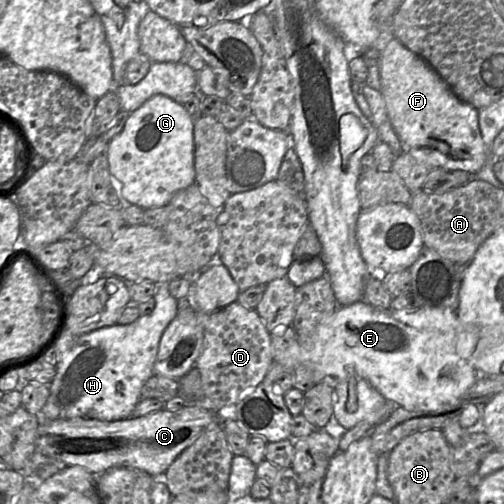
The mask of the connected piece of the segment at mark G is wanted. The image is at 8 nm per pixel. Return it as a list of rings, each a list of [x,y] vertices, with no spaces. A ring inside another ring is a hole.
[[[162,94],[153,96],[130,113],[123,130],[108,143],[105,151],[109,172],[129,204],[144,210],[163,207],[170,203],[177,192],[195,183],[193,131],[194,120],[185,107]]]

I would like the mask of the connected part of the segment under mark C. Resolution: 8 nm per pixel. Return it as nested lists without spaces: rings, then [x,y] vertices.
[[[187,404],[177,411],[169,411],[164,408],[144,416],[129,417],[116,421],[102,421],[88,417],[42,421],[40,417],[36,449],[58,464],[65,466],[79,465],[95,476],[101,475],[112,468],[125,467],[146,472],[155,481],[160,481],[164,479],[165,471],[181,452],[190,446],[207,426],[219,420],[220,418],[216,411],[194,404]]]

